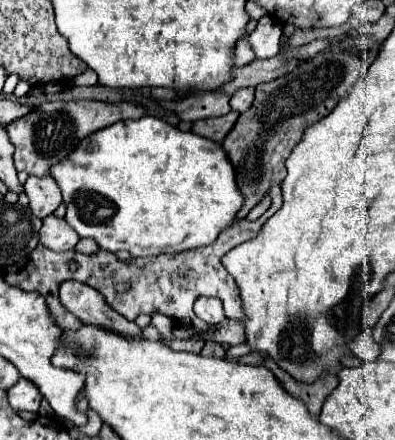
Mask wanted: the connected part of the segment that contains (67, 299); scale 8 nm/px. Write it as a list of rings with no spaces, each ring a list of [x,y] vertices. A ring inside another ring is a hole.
[[[64,281],[60,287],[62,305],[74,313],[84,323],[94,323],[100,327],[110,327],[122,331],[124,335],[142,335],[140,327],[134,321],[118,315],[94,287],[80,281]]]

